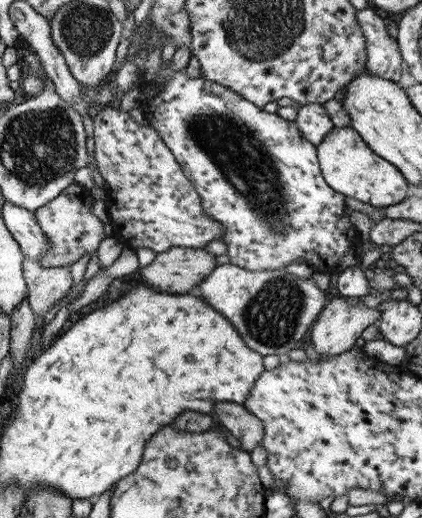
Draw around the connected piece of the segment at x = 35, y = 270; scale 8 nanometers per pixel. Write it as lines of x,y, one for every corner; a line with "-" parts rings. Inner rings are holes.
23,257
20,267
27,286
27,301
34,316
43,316
70,291
70,271
66,266
44,268

